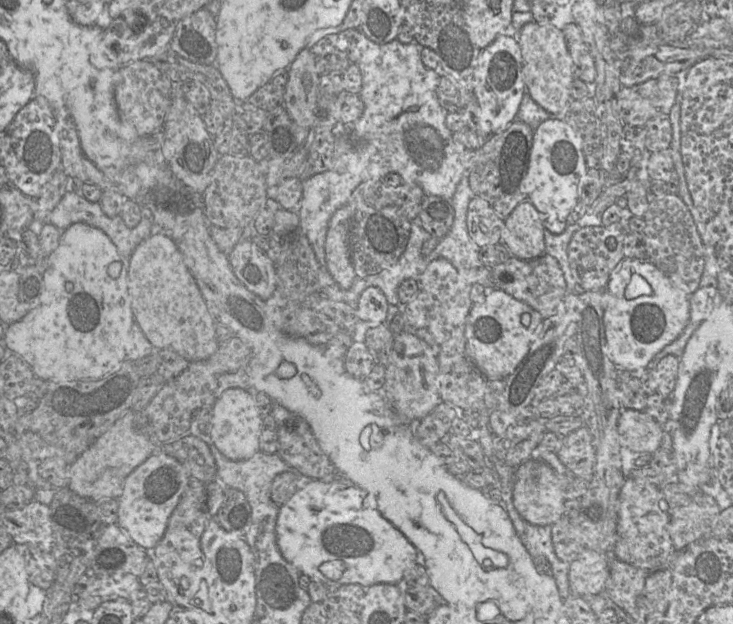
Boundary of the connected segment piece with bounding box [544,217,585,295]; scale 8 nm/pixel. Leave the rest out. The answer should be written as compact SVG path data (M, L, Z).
M566 220L567 227L560 234L553 234L544 229L545 253L554 257L563 272L564 279L567 286L567 291L575 294L581 294L585 291L580 291L579 286L574 279L571 268L568 262L567 249L573 234L580 229L577 221Z

